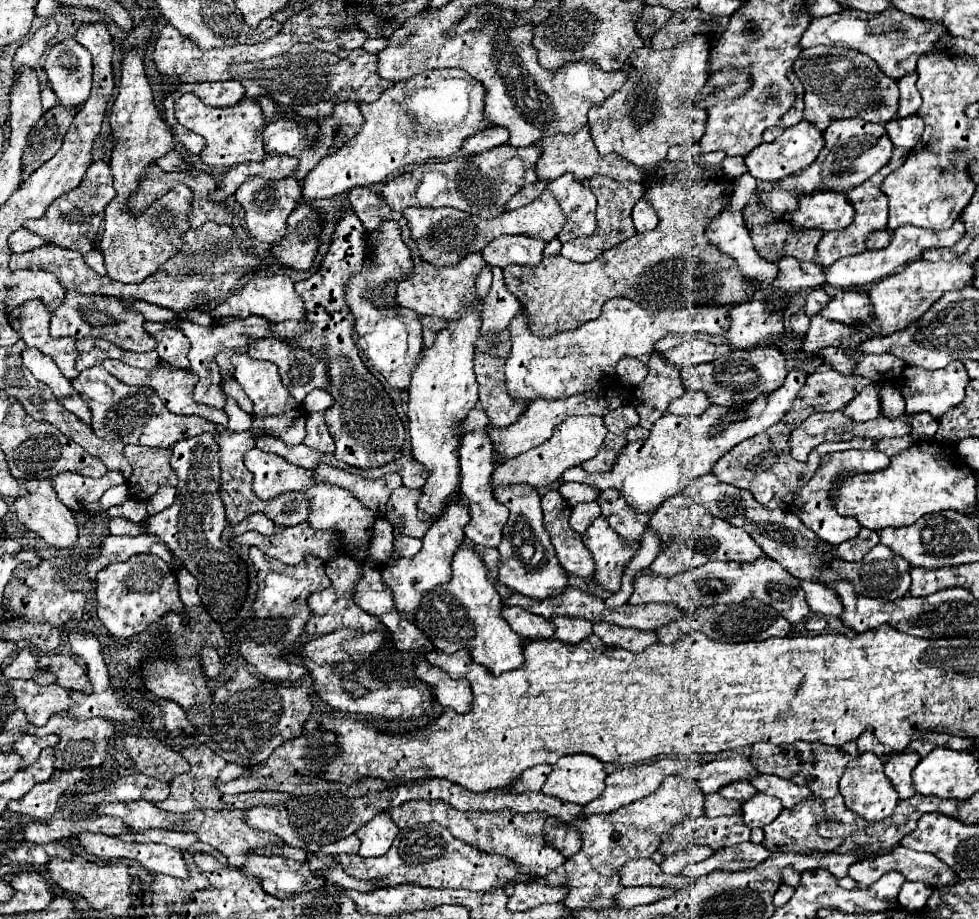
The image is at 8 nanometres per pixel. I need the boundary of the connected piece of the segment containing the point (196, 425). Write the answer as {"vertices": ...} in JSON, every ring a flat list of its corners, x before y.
{"vertices":[[100,365,82,371,70,383,80,393,80,397,88,401,88,407,92,411,94,433,106,441,122,441,122,443,136,443,148,447,172,447,174,443,188,437,196,437,200,433,212,433,212,435,218,433,214,423,204,421,202,417,170,413,152,389,120,383]]}

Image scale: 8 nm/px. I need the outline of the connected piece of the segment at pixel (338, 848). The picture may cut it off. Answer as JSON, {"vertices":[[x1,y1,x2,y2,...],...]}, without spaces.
{"vertices":[[356,835,352,837,344,837,332,845,324,845,322,849,322,855,328,855,328,857,334,857,334,855,340,855,340,853,348,853,348,855,354,855,358,853,360,849,360,839]]}

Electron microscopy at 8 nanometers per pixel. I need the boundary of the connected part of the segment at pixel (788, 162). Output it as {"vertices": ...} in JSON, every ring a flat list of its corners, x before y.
{"vertices":[[802,121,800,125,794,125,792,129,786,129,776,141,772,141,768,145,758,145,746,157,746,167,748,167,748,173,754,179,778,181,778,179,794,175,800,169,806,169,808,165,812,165,812,161,816,161,816,157,818,157,818,153,820,153,822,147,824,147,822,133,814,125,808,125,806,121]]}

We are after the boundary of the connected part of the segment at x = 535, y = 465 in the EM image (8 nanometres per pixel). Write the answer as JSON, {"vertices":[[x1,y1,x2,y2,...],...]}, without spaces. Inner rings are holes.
{"vertices":[[568,417,560,429,544,443,538,445,526,453,520,453,508,461,504,461,496,471,492,473,492,485,508,485,508,483,528,483,532,487,544,487,552,485,560,479,560,475,576,465,582,465,588,459,594,459,600,451,606,437,606,425,602,417]]}

